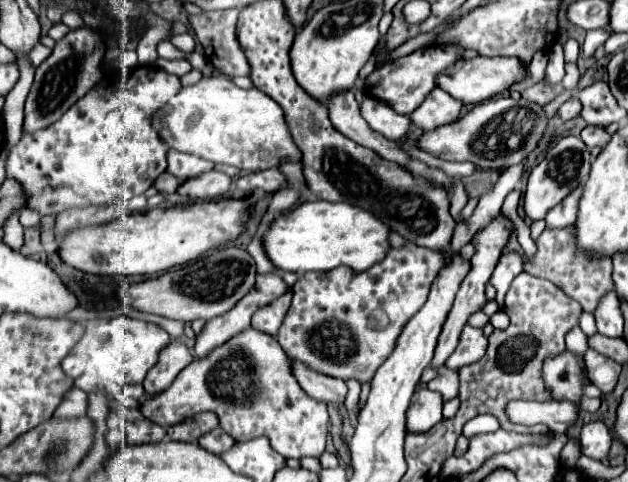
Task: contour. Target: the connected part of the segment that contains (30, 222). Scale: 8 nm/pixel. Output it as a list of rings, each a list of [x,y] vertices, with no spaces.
[[[26,207],[24,211],[20,211],[20,223],[22,223],[24,227],[34,227],[36,223],[40,223],[40,213]]]

